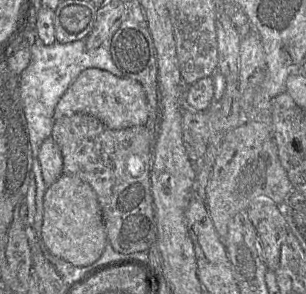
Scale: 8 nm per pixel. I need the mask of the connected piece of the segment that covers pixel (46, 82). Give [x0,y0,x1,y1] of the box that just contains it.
[19,36,124,152]

